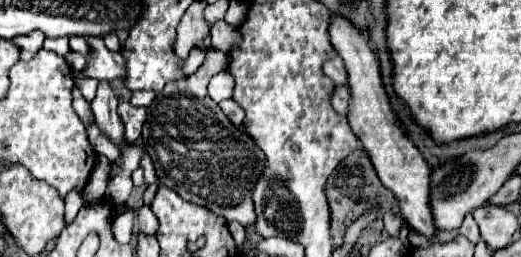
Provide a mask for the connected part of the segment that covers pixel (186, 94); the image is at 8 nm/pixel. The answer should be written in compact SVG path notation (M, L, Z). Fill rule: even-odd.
M209 48L205 62L195 74L187 80L165 84L147 108L141 140L155 164L161 186L175 190L183 200L205 206L229 222L237 220L243 226L253 226L255 210L251 204L251 188L259 172L263 172L263 152L259 152L247 132L239 132L219 110L217 102L207 96L211 76L227 70L225 66L227 56Z

